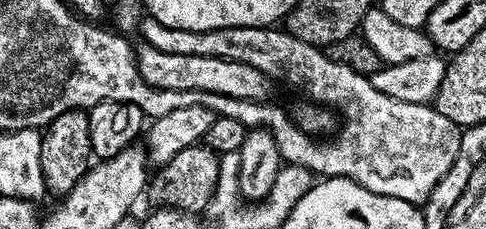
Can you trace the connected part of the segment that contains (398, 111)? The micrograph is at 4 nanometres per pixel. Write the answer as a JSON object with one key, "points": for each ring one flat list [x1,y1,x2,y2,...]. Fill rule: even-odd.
{"points":[[153,18,143,23,147,41,163,51,177,54,201,54,243,62,265,72,284,69,295,88,305,91,310,102,335,110,343,120,335,144,329,141,325,147,318,140,302,132,296,122,282,115,275,105,258,101,237,100,220,96,214,102,218,114,239,119,247,129,262,128,272,133,280,158,290,166,317,173,316,176,344,177,358,181,375,195,387,195,410,201,420,206,428,201,433,188,448,173,460,150,462,130,447,115,439,115,432,104,416,105,399,99,391,99,378,93,372,82,361,73,326,56,320,46,303,43,286,30,259,28,221,28,211,32,183,31,168,28]]}

